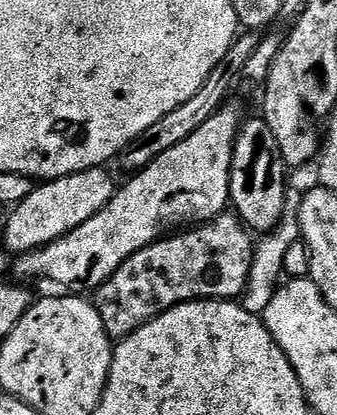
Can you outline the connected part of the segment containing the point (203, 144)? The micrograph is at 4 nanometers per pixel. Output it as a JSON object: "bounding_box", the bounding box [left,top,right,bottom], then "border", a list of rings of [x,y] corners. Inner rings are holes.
{"bounding_box":[16,106,242,294],"border":[[[225,106],[220,109],[216,115],[210,118],[210,122],[206,122],[206,126],[198,126],[198,130],[194,130],[194,134],[190,134],[190,138],[186,138],[186,142],[178,142],[178,146],[170,146],[170,150],[166,150],[166,154],[158,154],[158,158],[154,158],[154,162],[150,162],[146,167],[141,168],[139,172],[131,177],[132,180],[128,185],[121,187],[117,191],[116,196],[112,199],[104,209],[98,214],[94,214],[94,218],[90,218],[90,222],[82,222],[82,226],[78,226],[70,234],[66,234],[62,238],[58,238],[52,244],[47,244],[44,248],[38,248],[34,252],[25,252],[17,255],[16,272],[21,281],[29,282],[37,276],[40,280],[53,280],[56,284],[61,284],[61,289],[67,290],[72,294],[92,294],[97,288],[101,288],[112,275],[118,270],[118,266],[122,266],[122,262],[126,262],[126,258],[130,258],[134,254],[138,254],[138,250],[142,250],[146,246],[153,244],[155,240],[159,240],[171,233],[173,230],[179,229],[181,226],[199,226],[207,221],[215,220],[217,216],[225,215],[226,209],[230,204],[228,195],[228,187],[230,186],[230,170],[232,169],[232,155],[234,154],[234,146],[236,145],[236,134],[240,131],[242,123],[242,115],[236,108]]]}

